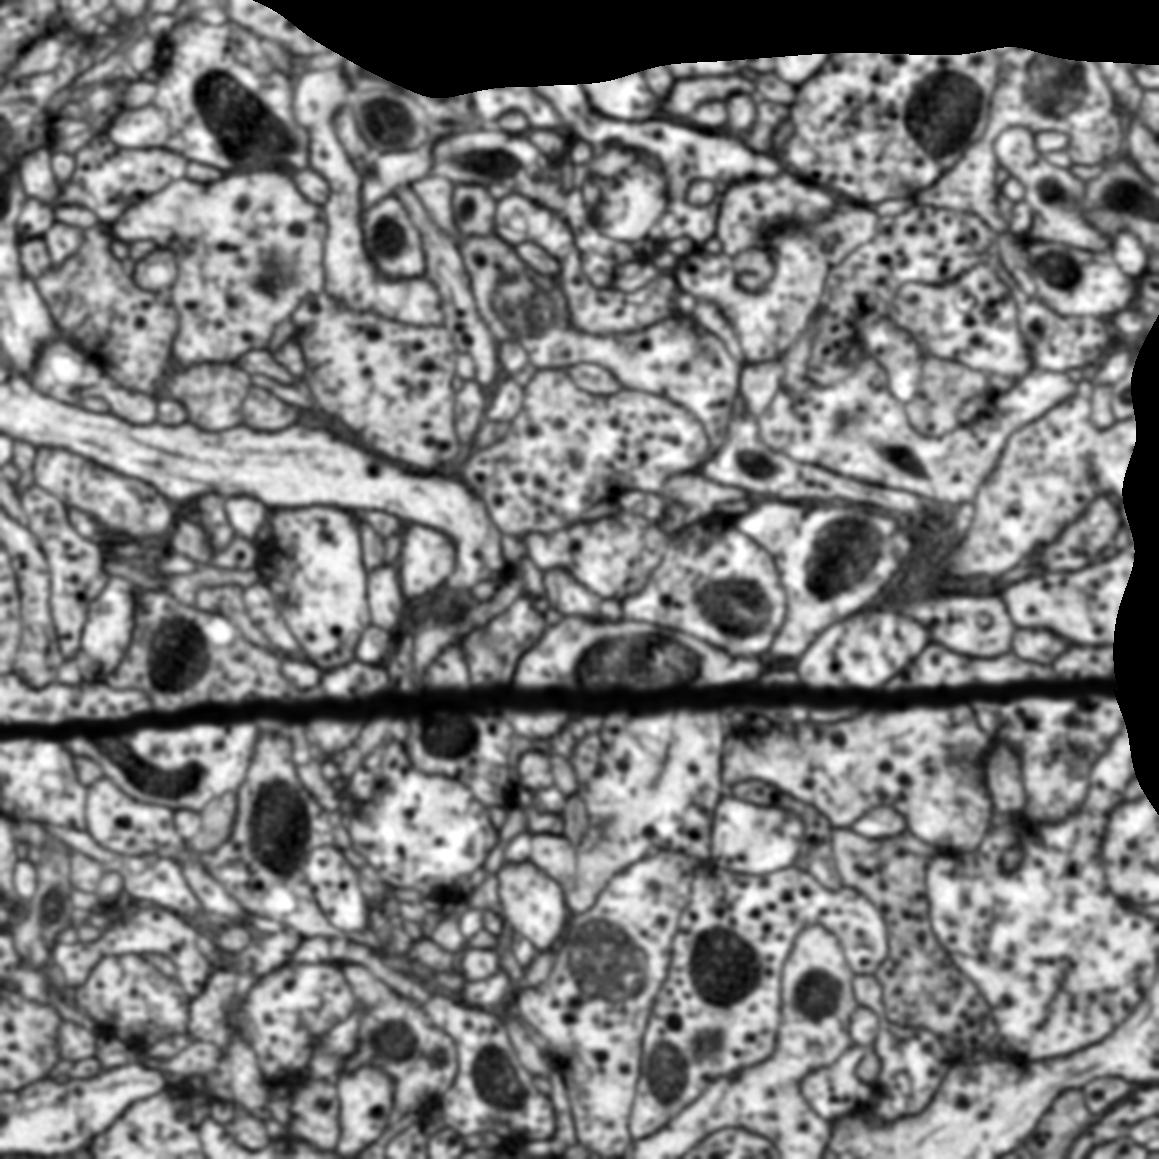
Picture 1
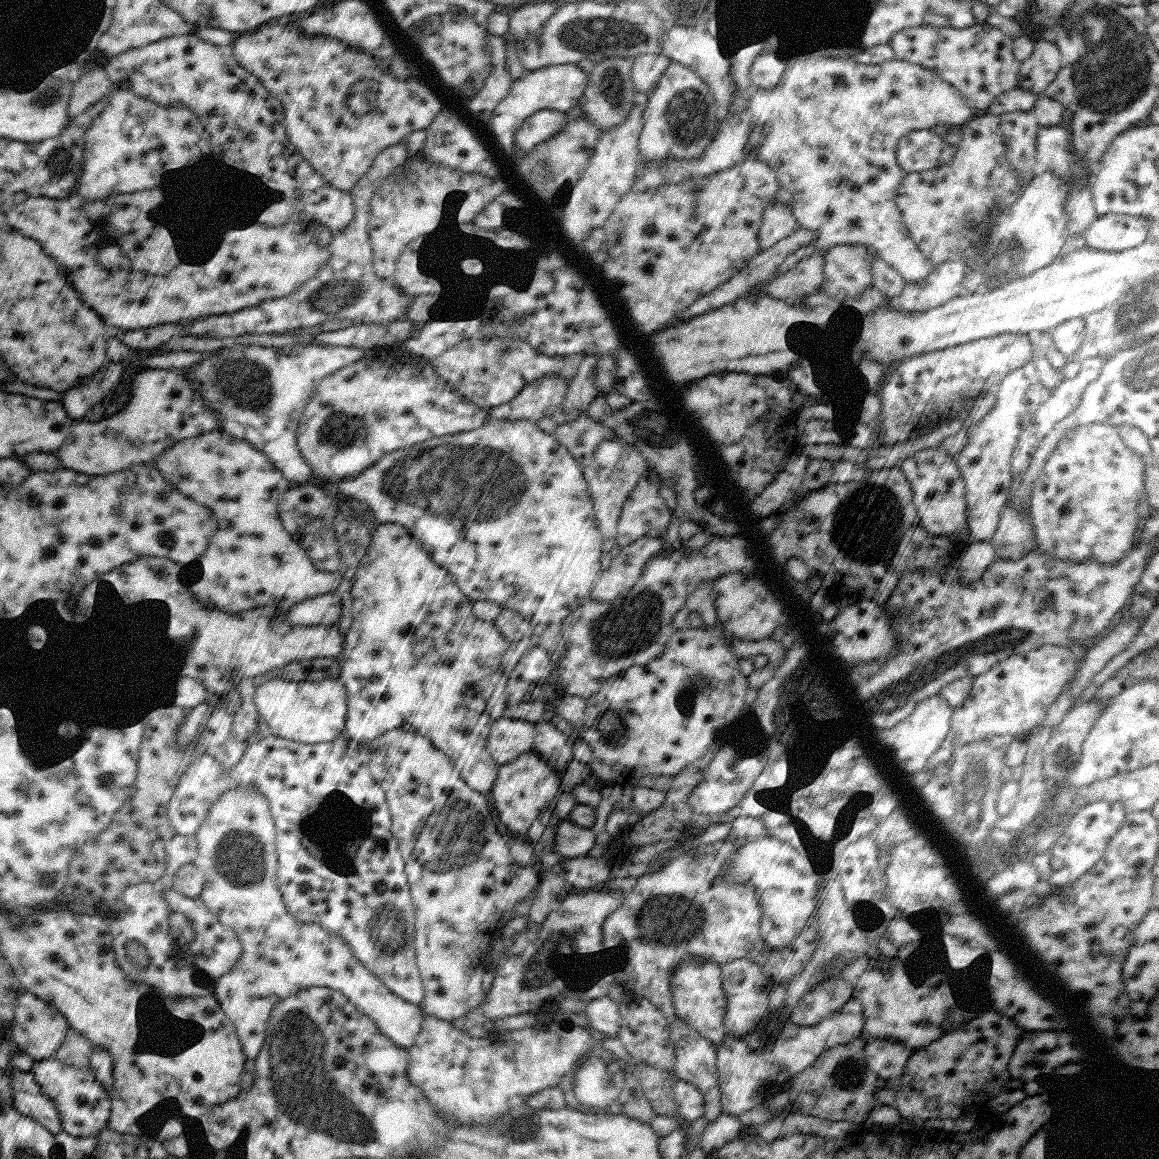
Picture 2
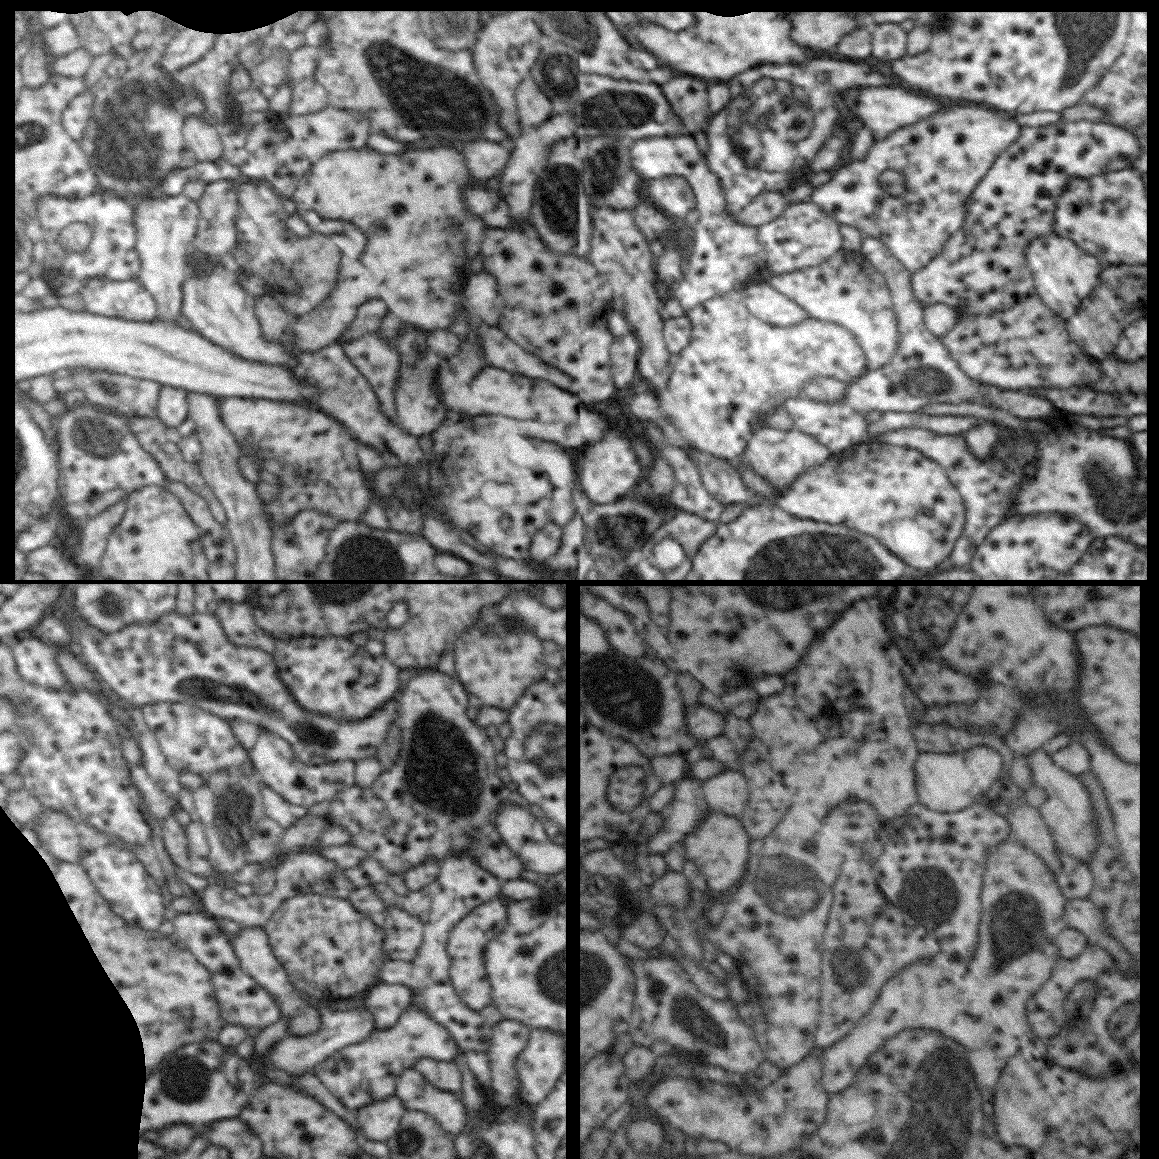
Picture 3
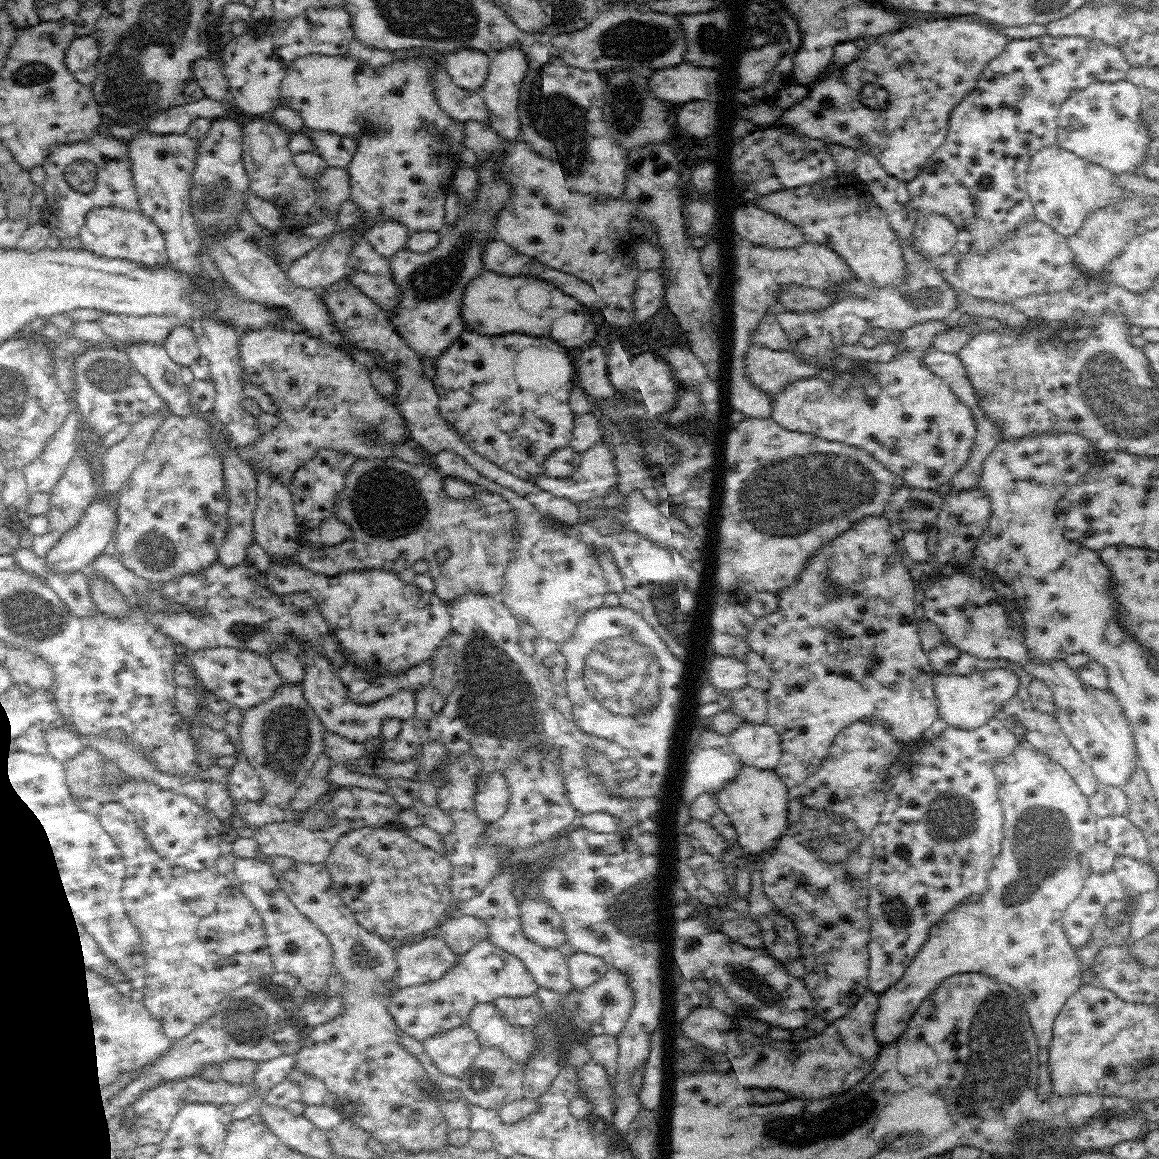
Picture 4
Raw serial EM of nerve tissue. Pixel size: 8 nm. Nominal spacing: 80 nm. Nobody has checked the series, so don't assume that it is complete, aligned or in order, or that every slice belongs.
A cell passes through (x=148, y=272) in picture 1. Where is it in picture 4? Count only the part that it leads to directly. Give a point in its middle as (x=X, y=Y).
(x=336, y=150)

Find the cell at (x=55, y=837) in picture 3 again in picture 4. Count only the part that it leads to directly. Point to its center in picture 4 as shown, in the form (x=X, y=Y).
(x=84, y=777)

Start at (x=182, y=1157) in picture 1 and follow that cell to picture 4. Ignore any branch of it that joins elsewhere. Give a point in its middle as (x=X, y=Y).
(x=425, y=1011)

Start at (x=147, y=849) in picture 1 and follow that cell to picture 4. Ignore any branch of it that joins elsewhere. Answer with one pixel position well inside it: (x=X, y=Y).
(x=326, y=696)

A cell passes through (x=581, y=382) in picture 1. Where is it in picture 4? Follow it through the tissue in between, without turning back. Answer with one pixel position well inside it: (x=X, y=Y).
(x=753, y=225)

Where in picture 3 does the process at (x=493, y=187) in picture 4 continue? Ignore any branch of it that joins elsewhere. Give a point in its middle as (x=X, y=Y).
(x=418, y=411)

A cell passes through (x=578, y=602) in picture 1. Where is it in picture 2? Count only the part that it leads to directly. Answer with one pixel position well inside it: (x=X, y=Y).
(x=540, y=400)

